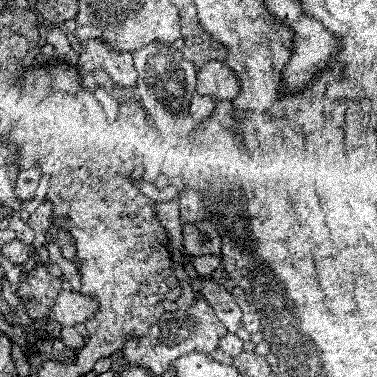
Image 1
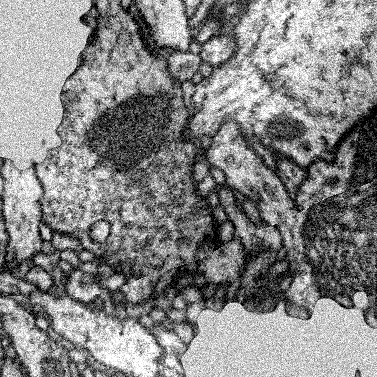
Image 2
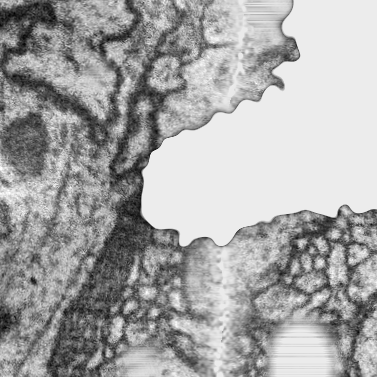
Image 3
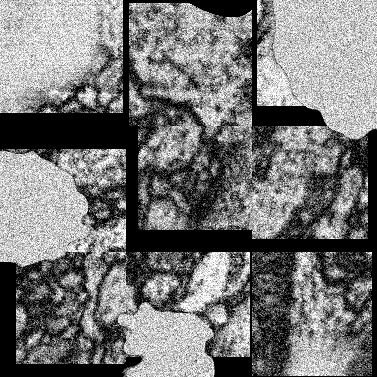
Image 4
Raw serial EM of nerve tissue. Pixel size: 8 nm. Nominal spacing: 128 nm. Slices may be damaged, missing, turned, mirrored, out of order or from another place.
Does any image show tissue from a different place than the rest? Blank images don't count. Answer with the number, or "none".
none

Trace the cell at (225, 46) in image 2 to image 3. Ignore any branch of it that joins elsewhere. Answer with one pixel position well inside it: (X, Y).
(164, 77)

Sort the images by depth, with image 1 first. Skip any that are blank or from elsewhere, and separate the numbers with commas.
1, 3, 4, 2

